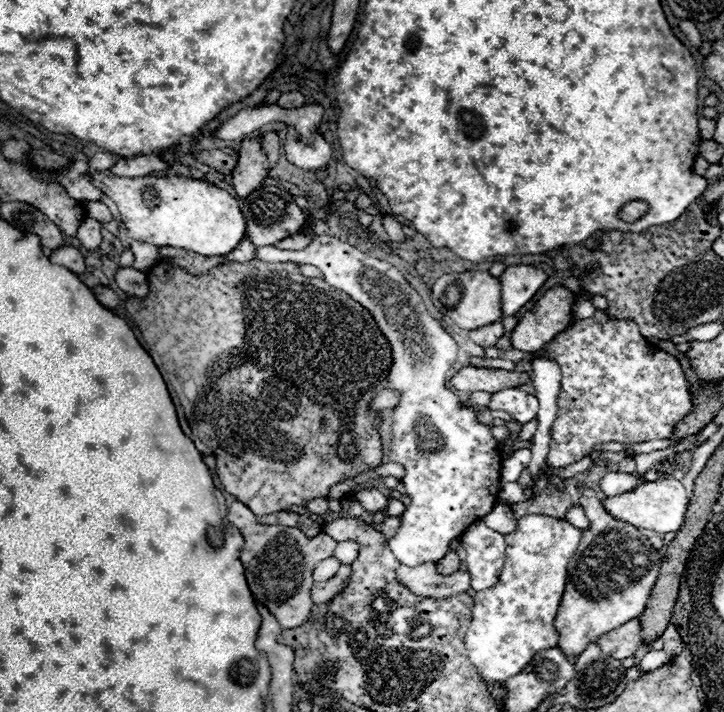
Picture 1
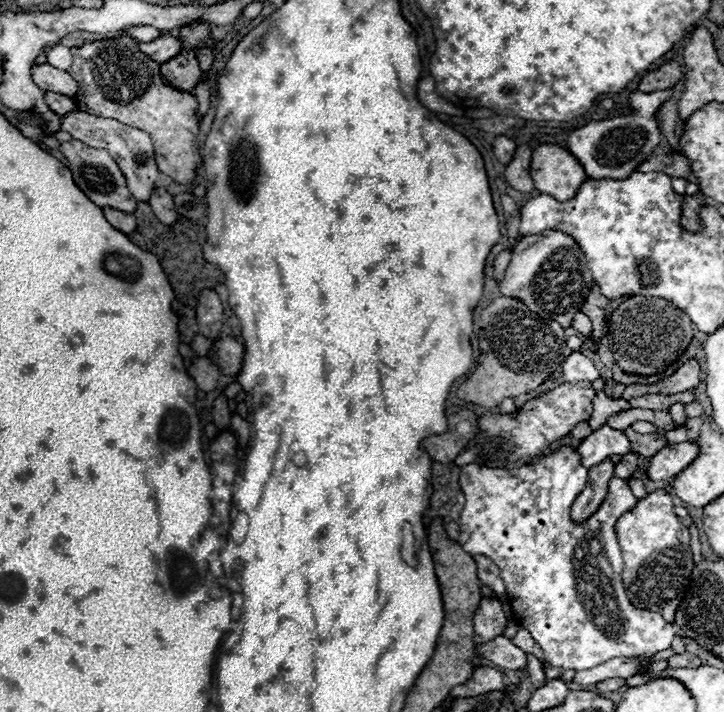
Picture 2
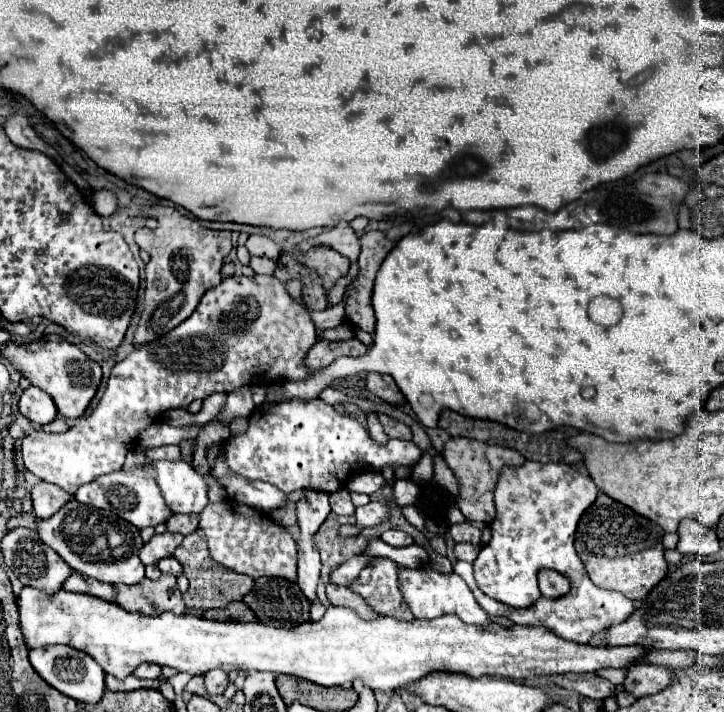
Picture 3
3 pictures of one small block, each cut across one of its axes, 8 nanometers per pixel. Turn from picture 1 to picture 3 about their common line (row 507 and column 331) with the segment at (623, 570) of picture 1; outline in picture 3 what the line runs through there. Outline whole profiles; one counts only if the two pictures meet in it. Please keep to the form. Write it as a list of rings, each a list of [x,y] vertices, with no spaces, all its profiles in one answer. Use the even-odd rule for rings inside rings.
[[[328,584],[326,586],[326,596],[328,596],[328,600],[332,602],[332,604],[340,604],[340,606],[348,606],[348,608],[352,608],[352,610],[356,610],[356,612],[360,612],[360,616],[364,616],[364,620],[372,620],[372,618],[376,618],[378,614],[376,612],[372,612],[370,608],[368,608],[368,604],[364,604],[364,598],[360,598],[358,594],[354,594],[354,592],[350,592],[350,588],[346,588],[346,586],[338,586],[338,584]]]

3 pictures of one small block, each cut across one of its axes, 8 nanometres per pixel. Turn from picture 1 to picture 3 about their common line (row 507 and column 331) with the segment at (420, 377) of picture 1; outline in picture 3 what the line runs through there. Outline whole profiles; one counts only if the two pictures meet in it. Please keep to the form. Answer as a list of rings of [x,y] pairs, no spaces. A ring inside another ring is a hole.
[[[310,400],[308,404],[290,402],[290,404],[272,404],[272,408],[258,406],[250,416],[250,426],[244,434],[230,436],[222,444],[224,462],[232,474],[238,474],[246,480],[262,480],[274,484],[282,492],[294,492],[298,488],[312,488],[320,492],[338,492],[344,488],[348,478],[360,470],[382,470],[384,466],[408,466],[412,468],[422,458],[422,450],[414,442],[390,438],[386,444],[378,444],[364,424],[360,424],[354,416],[338,414],[330,404],[318,400]]]

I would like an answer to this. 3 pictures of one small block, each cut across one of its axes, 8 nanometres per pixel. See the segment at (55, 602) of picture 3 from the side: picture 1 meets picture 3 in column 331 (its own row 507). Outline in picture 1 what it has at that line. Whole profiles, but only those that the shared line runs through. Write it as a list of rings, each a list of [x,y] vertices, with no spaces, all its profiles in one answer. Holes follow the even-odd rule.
[[[662,478],[654,482],[646,482],[638,488],[634,488],[632,492],[624,492],[620,496],[612,496],[612,498],[604,498],[604,506],[606,510],[622,520],[628,522],[640,530],[652,530],[652,532],[678,532],[682,522],[684,522],[684,514],[688,508],[688,492],[684,490],[681,482],[676,479]]]

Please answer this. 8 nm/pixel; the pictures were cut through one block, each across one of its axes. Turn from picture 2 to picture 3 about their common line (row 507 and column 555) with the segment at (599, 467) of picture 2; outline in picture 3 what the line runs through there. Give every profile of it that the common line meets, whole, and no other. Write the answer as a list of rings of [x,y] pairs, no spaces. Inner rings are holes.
[[[540,570],[538,584],[540,584],[540,594],[544,598],[562,598],[564,594],[570,592],[570,582],[566,580],[566,576],[554,570]]]

